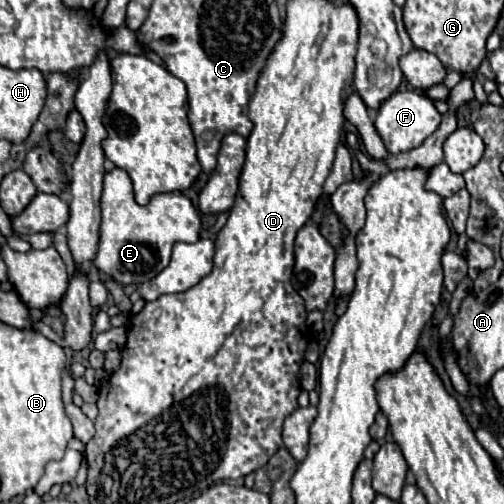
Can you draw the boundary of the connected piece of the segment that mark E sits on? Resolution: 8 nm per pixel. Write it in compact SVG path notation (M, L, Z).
M113 168L105 172L103 196L101 196L101 226L99 246L93 258L93 266L109 274L117 284L141 286L155 278L171 258L175 242L197 242L199 240L199 212L181 192L155 194L147 206L139 206L133 196L133 184L127 172Z

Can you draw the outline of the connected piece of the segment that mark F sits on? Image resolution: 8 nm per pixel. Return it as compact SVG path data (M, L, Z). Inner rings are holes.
M417 90L407 92L395 92L387 100L381 102L377 114L375 114L375 130L379 130L379 136L383 138L383 144L387 146L389 154L407 152L411 148L417 148L423 144L427 136L431 136L441 122L441 114L435 110L433 100L419 94Z

